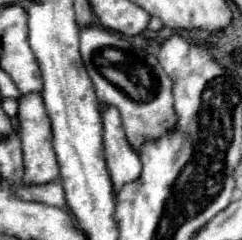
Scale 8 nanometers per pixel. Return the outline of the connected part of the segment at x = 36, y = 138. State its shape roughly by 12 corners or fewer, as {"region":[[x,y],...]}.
{"region":[[40,93],[18,99],[24,185],[58,179]]}

